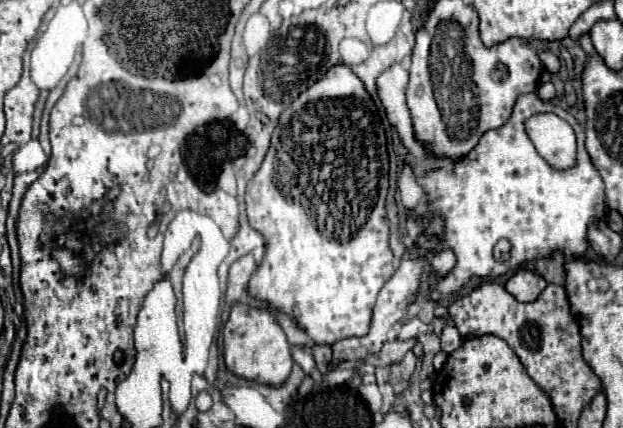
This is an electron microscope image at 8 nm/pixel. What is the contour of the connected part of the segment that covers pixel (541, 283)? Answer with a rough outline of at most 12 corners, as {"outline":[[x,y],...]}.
{"outline":[[519,271],[505,289],[517,301],[535,301],[545,279]]}

